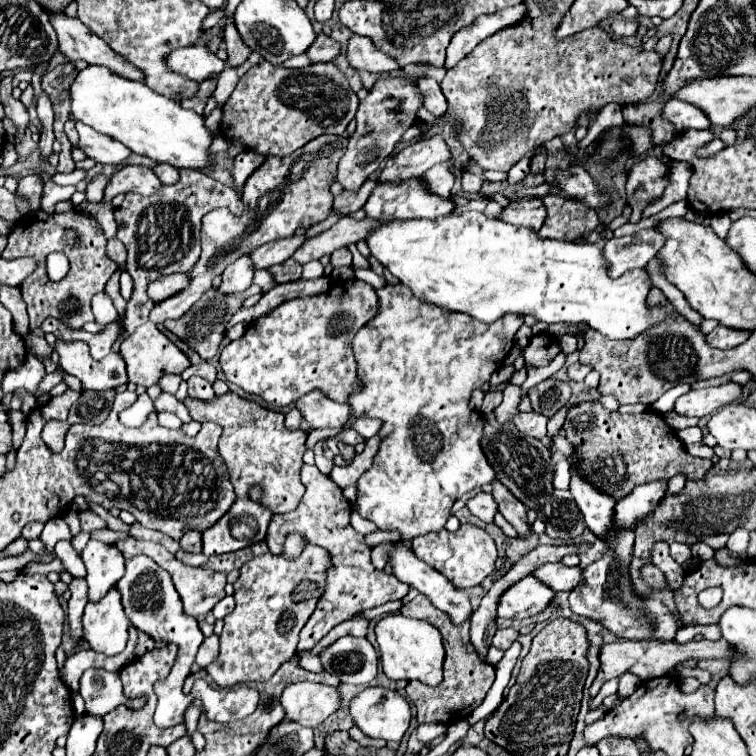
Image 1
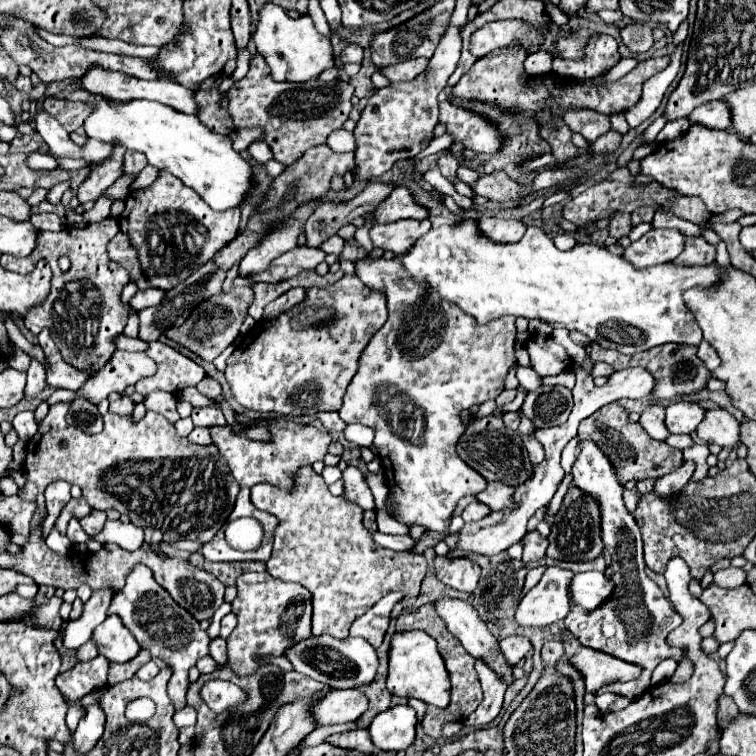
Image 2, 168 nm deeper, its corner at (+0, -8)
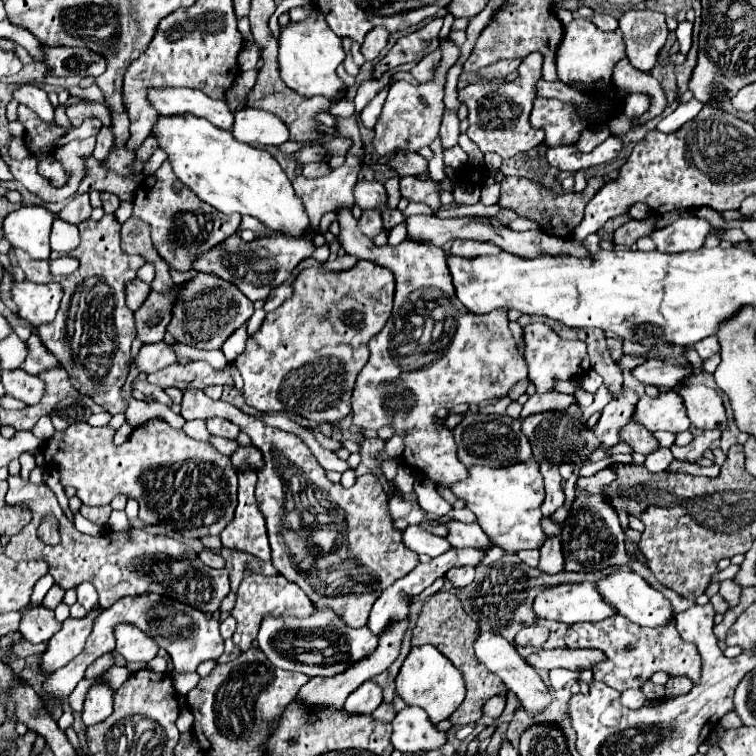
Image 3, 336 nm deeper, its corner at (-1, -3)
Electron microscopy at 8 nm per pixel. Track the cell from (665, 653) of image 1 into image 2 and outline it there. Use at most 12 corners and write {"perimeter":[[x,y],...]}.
{"perimeter":[[579,648],[569,662],[581,672],[585,690],[595,694],[609,682],[641,674],[603,652]]}

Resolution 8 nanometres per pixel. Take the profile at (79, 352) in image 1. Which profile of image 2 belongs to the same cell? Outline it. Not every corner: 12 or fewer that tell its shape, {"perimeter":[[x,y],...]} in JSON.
{"perimeter":[[117,350],[77,391],[53,392],[51,406],[85,398],[99,404],[123,392],[157,364],[145,352]]}

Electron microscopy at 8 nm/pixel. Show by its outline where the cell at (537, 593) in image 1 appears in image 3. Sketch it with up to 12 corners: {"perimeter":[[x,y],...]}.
{"perimeter":[[588,581],[542,587],[532,609],[566,625],[616,613]]}

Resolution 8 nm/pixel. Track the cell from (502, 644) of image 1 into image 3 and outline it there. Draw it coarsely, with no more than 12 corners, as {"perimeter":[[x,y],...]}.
{"perimeter":[[530,625],[516,635],[518,647],[542,647],[546,627]]}

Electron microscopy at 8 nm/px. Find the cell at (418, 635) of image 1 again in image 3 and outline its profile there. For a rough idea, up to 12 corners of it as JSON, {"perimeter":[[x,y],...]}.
{"perimeter":[[412,647],[396,677],[406,705],[432,723],[466,695],[460,671],[436,647]]}

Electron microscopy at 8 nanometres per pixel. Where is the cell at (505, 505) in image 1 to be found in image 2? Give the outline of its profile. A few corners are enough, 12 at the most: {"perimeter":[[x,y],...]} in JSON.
{"perimeter":[[529,532],[523,542],[525,564],[545,556],[547,538]]}

